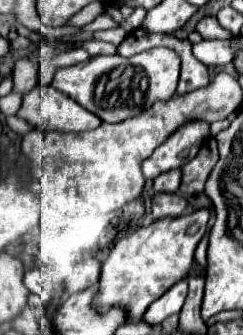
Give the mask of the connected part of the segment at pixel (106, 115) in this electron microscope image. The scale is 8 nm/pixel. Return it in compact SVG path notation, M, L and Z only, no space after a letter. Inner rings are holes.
M153 47L135 57L97 55L85 63L57 69L51 87L65 93L81 107L107 123L121 123L149 109L155 101L167 101L175 93L179 79L179 57L165 47Z

